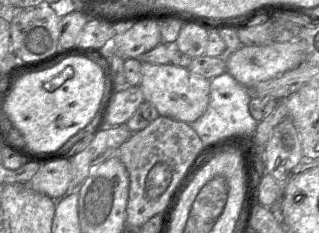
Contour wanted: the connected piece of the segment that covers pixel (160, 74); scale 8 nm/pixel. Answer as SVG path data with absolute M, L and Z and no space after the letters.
M142 62L139 88L145 101L150 102L158 110L160 116L191 124L208 108L210 80L189 72L187 68L172 64Z

